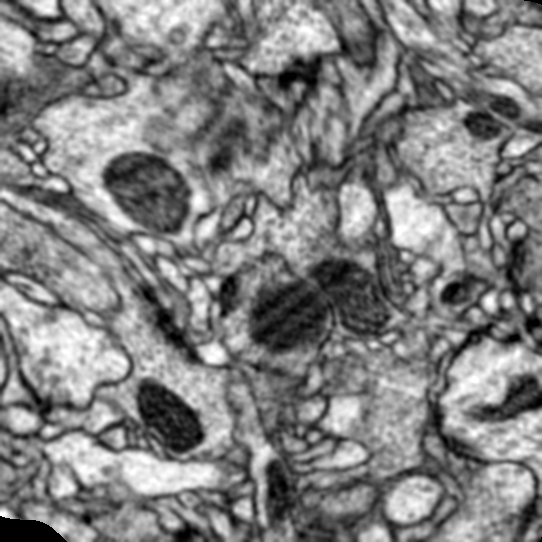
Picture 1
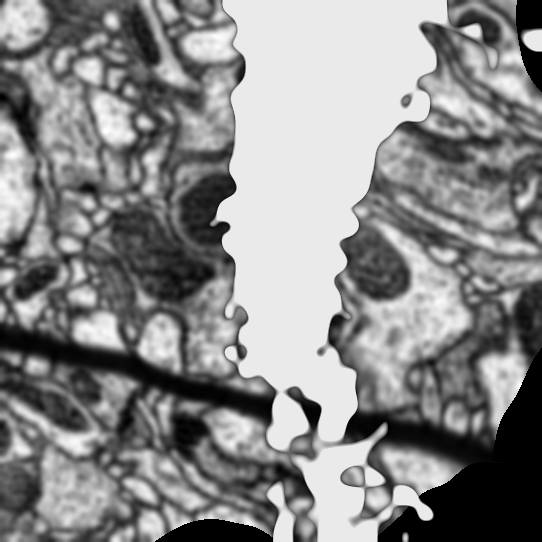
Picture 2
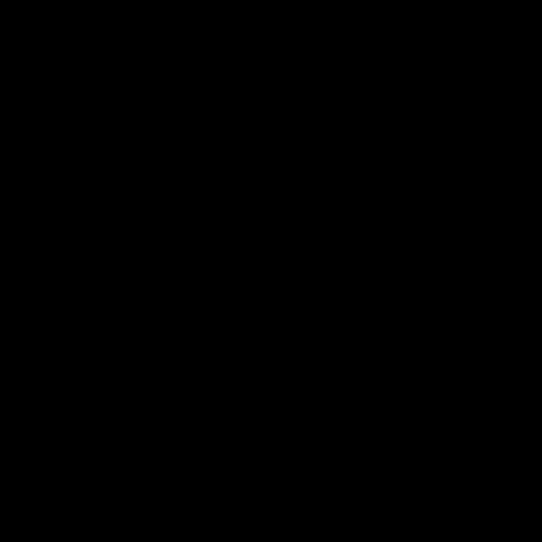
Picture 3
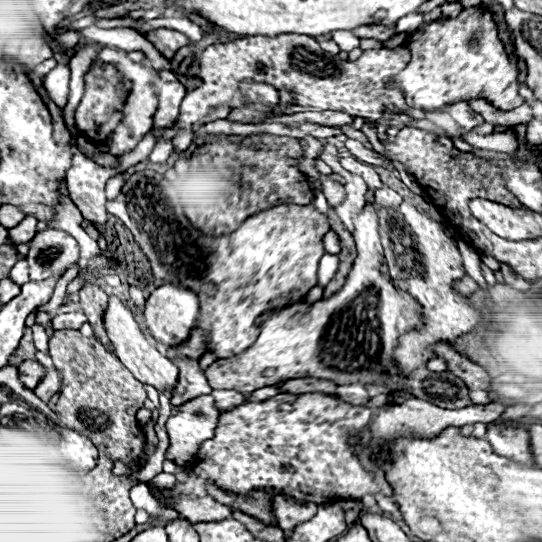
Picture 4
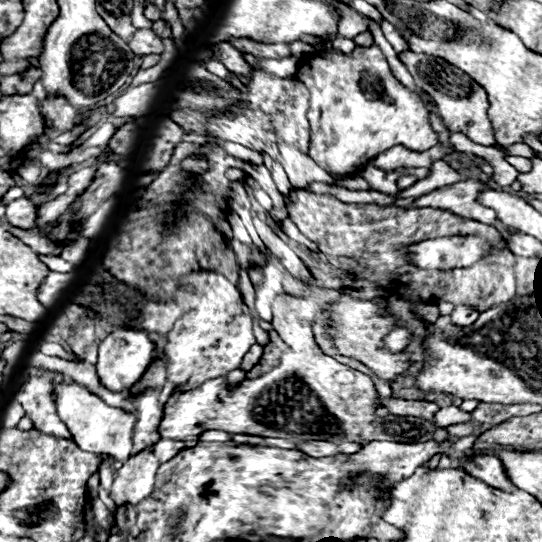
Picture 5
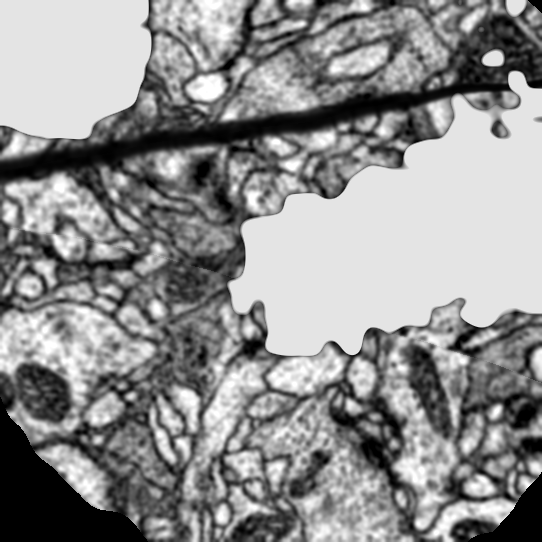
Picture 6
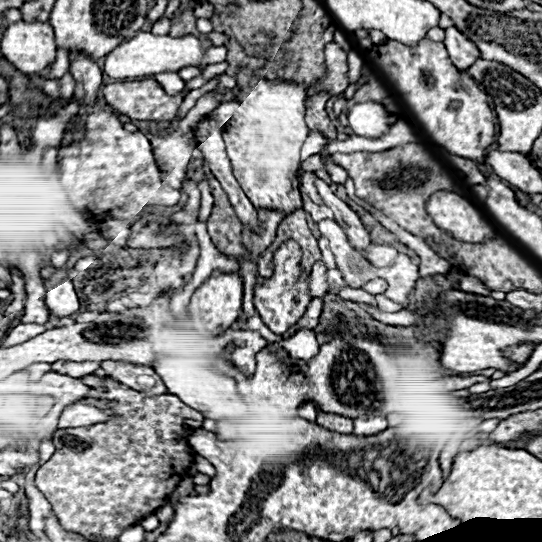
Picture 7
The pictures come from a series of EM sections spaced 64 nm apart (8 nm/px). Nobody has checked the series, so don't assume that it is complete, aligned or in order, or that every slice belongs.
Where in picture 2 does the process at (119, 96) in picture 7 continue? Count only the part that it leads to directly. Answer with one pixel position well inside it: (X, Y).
(132, 91)

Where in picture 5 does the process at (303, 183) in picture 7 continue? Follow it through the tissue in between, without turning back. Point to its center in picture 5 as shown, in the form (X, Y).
(241, 204)

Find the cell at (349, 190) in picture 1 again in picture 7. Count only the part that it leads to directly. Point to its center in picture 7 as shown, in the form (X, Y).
(218, 303)

